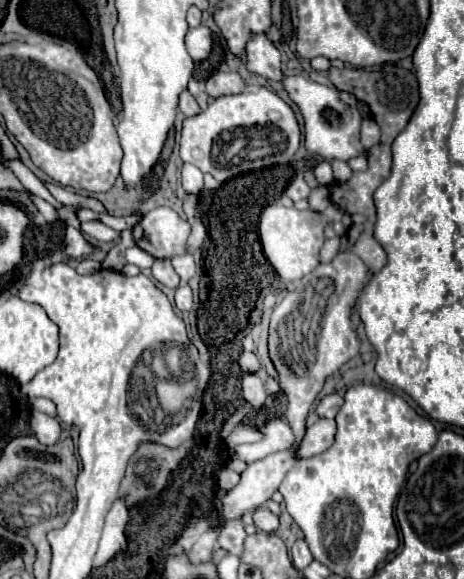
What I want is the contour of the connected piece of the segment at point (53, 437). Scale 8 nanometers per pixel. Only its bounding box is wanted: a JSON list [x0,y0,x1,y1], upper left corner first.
[31,412,61,446]

